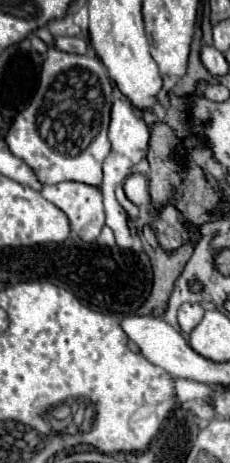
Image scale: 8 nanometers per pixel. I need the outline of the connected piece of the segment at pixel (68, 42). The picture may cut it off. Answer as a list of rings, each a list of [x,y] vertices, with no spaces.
[[[62,36],[56,38],[56,48],[62,52],[72,52],[72,54],[86,54],[88,52],[88,39],[78,37]]]

